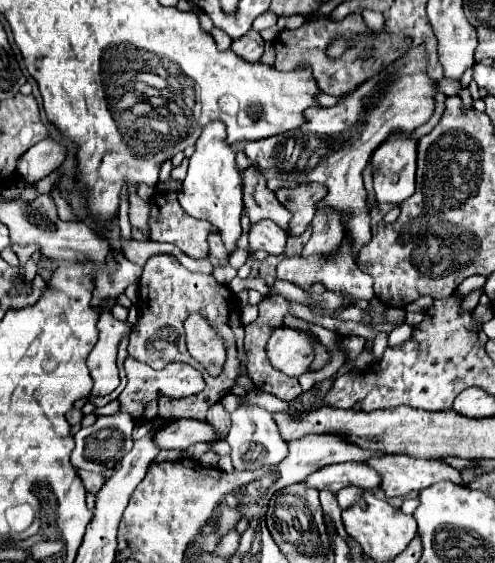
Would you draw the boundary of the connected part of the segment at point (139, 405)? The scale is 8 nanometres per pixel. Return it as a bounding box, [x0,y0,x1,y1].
[118,357,204,421]

